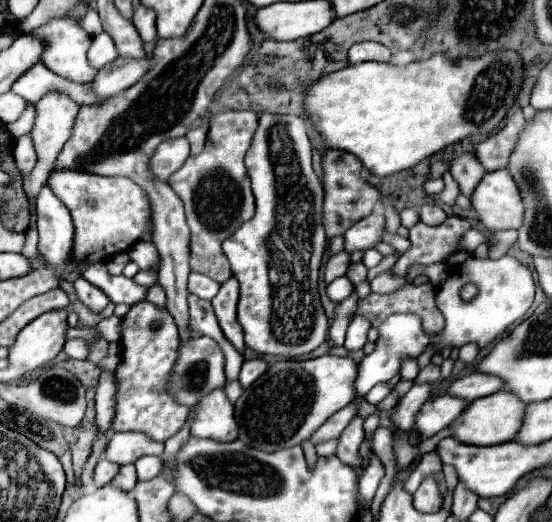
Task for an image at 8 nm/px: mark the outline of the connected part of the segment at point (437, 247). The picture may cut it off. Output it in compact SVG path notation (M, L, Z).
M448 217L442 225L430 227L426 223L416 223L410 229L410 241L412 247L402 253L392 267L392 271L400 277L406 277L406 271L410 265L430 265L430 263L442 263L450 255L456 253L456 245L460 237L470 229L470 221L462 217Z

